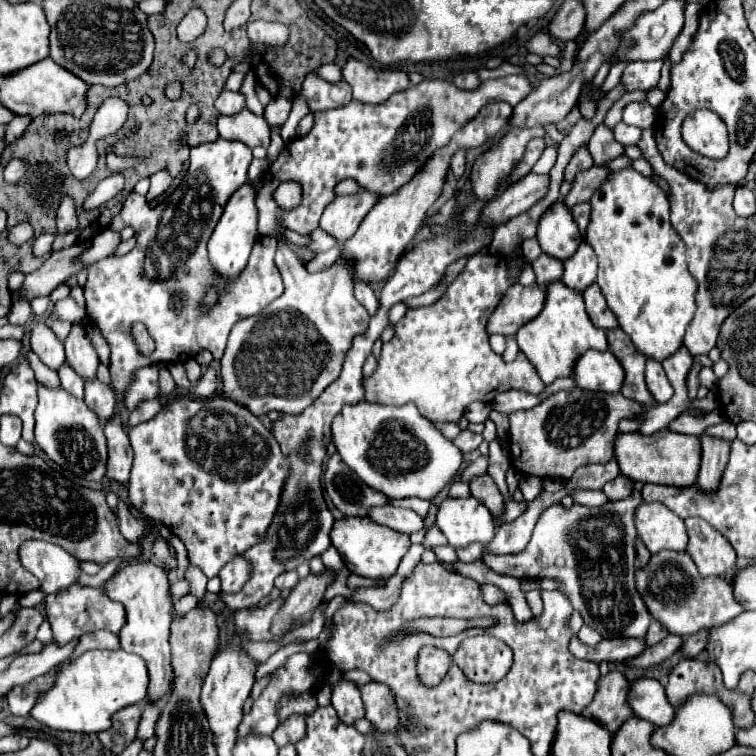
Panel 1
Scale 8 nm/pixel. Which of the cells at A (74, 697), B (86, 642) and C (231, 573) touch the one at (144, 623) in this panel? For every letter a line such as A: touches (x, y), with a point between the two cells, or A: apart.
A: touches (144, 664)
B: touches (119, 640)
C: apart

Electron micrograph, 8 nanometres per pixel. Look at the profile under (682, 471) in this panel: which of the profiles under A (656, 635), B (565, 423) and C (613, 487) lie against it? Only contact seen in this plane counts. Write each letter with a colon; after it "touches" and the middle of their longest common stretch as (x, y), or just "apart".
A: apart
B: touches (613, 445)
C: touches (627, 477)

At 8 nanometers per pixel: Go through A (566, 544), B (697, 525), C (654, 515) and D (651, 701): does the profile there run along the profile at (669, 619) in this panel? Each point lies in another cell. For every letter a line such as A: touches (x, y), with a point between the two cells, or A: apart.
A: touches (640, 595)
B: touches (697, 568)
C: touches (669, 549)
D: apart

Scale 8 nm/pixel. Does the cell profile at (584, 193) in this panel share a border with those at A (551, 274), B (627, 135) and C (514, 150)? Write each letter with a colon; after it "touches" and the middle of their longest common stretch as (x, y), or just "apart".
A: apart
B: apart
C: apart

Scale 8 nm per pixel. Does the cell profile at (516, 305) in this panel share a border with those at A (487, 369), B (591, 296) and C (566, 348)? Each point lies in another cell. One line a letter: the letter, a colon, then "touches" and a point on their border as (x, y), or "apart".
A: touches (494, 309)
B: apart
C: touches (537, 314)

